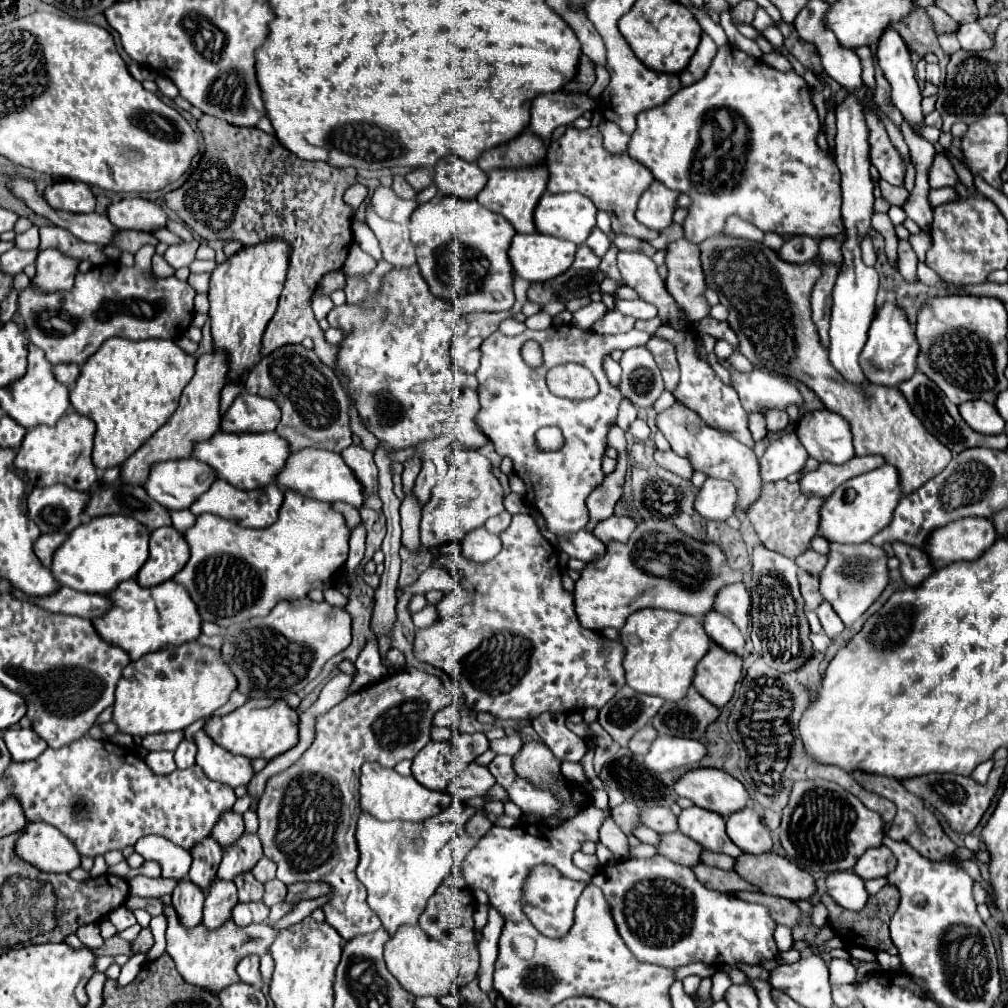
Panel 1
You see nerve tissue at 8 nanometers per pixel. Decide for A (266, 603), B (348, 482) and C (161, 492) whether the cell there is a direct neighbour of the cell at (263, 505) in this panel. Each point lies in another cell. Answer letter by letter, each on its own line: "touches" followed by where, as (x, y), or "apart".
A: touches (240, 524)
B: touches (279, 487)
C: touches (203, 493)

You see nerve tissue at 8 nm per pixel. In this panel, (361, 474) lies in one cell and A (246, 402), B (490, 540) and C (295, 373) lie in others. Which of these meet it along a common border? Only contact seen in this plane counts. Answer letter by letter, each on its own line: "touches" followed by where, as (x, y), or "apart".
A: apart
B: apart
C: touches (345, 448)

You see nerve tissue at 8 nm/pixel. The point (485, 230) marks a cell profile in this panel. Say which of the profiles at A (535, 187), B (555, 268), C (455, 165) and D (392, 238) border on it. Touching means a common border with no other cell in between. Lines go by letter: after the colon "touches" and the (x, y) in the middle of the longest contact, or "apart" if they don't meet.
A: touches (496, 213)
B: touches (508, 256)
C: touches (455, 196)
D: touches (415, 255)

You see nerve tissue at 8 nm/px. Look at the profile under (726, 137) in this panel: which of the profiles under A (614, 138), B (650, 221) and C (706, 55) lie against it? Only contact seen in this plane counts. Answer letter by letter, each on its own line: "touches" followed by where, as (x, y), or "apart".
A: touches (629, 143)
B: touches (667, 186)
C: touches (705, 73)

